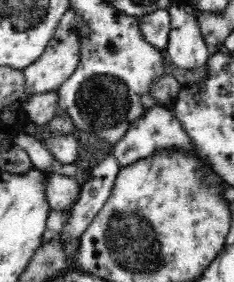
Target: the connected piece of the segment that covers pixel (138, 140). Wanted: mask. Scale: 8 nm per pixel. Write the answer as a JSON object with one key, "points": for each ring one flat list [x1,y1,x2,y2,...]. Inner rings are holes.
{"points":[[156,104,132,122,130,128,124,132,124,136,113,146,112,151,122,167,142,160,142,158,150,156,152,152,162,148,179,148,179,150,192,150,200,153,196,150,196,146,188,133,182,128,180,121,176,120,173,111,166,106]]}

